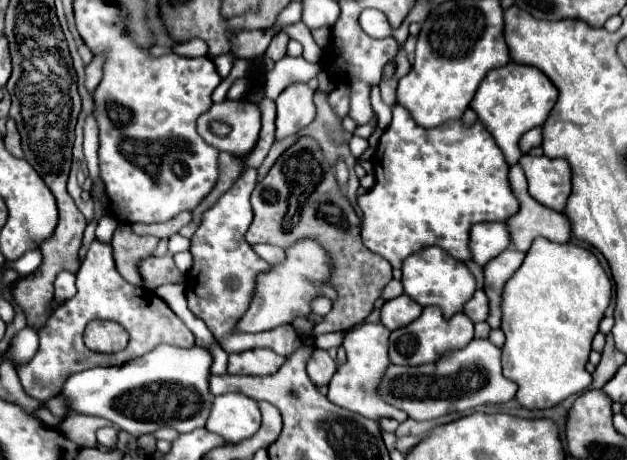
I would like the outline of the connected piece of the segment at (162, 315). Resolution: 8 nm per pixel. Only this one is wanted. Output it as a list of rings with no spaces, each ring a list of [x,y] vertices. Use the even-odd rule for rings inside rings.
[[[94,239],[88,247],[88,255],[76,275],[76,287],[78,293],[70,301],[58,305],[58,309],[50,315],[46,321],[46,327],[38,331],[40,337],[40,347],[36,355],[18,369],[20,383],[24,391],[44,403],[52,395],[58,395],[60,387],[64,385],[64,379],[68,375],[80,373],[84,369],[92,367],[110,367],[110,365],[122,365],[130,359],[136,359],[148,351],[152,351],[160,343],[176,345],[176,347],[192,347],[194,345],[194,335],[188,331],[188,327],[176,317],[176,313],[150,289],[142,289],[136,285],[130,285],[120,277],[116,271],[114,255],[112,255],[112,245],[110,243],[100,243]],[[92,319],[110,319],[126,327],[130,333],[130,343],[124,351],[120,353],[94,353],[86,349],[82,341],[84,327]]]

